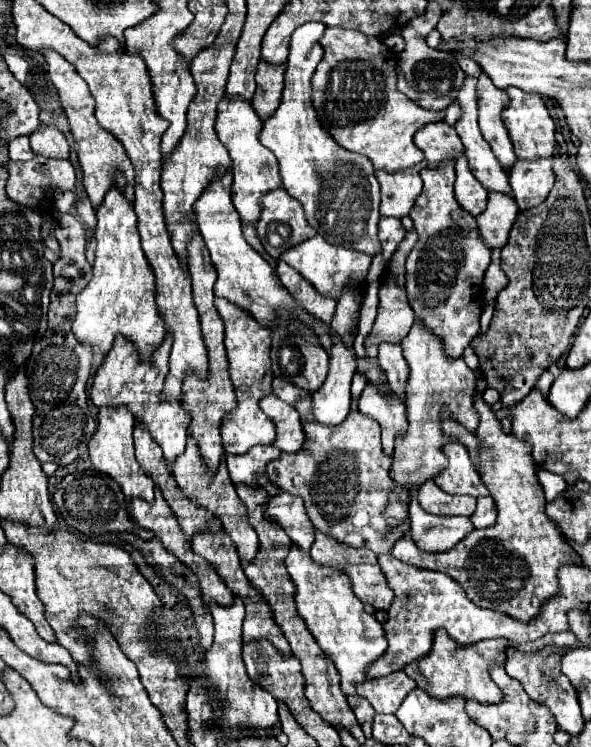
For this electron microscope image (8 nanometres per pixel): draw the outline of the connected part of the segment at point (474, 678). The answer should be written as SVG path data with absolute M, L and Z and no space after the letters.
M438 629L434 635L432 651L422 657L420 661L410 663L404 673L416 681L420 689L424 689L432 699L444 701L450 697L460 697L464 701L478 701L486 705L498 705L504 701L504 693L500 687L490 679L488 669L492 665L504 665L506 661L506 639L492 639L492 641L478 641L472 647L458 647L444 629Z

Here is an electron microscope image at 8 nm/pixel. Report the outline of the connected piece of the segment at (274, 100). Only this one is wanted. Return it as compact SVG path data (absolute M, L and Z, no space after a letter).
M260 61L258 71L256 71L256 93L252 99L252 107L258 113L258 117L264 121L280 105L282 99L282 89L284 89L284 65L280 67L270 67L268 63Z

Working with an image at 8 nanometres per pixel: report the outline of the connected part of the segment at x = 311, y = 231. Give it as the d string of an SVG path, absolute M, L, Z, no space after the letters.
M286 189L268 191L260 203L262 217L256 231L270 257L278 259L286 249L316 235L316 229L306 221L302 203L292 199Z

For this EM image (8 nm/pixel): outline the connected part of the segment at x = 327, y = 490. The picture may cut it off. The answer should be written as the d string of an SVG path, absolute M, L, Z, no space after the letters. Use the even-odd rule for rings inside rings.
M274 379L272 393L282 401L296 407L302 423L308 431L310 445L298 453L282 453L278 459L268 463L266 471L270 481L292 495L300 495L306 503L306 513L312 525L336 541L348 547L368 547L376 555L390 553L394 543L408 533L410 521L400 521L388 527L384 511L388 507L388 495L398 493L400 499L408 501L408 491L396 491L396 483L390 477L392 461L382 453L380 445L380 425L362 413L350 413L338 427L318 425L310 419L310 393L292 387L284 379ZM318 431L332 431L328 437ZM312 433L312 435L310 435Z

